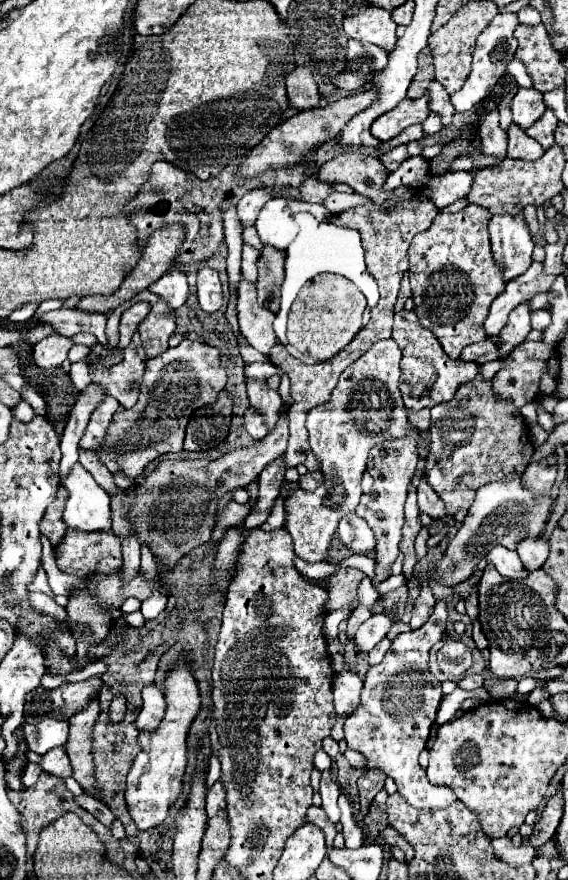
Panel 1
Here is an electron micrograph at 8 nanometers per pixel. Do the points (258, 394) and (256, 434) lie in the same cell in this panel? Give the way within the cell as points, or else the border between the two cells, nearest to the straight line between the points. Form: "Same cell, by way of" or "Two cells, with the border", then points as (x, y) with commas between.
Two cells, with the border (250, 408), (255, 409), (256, 411), (258, 411), (258, 413), (260, 413), (260, 415), (263, 417), (264, 423), (267, 425), (269, 432)

